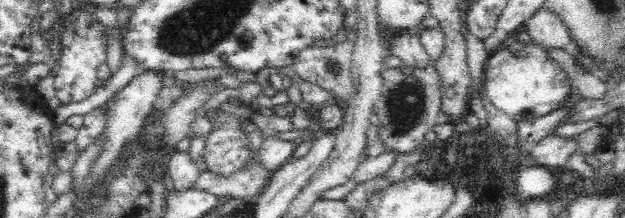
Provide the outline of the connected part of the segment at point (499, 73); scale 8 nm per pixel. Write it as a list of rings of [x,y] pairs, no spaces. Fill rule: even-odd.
[[[511,40],[503,44],[487,59],[483,74],[483,87],[488,99],[498,110],[519,122],[552,113],[574,91],[567,71],[534,43]]]

